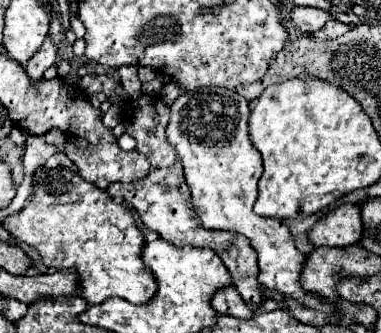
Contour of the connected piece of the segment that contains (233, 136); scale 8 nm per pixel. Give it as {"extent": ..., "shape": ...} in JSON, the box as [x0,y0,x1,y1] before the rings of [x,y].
{"extent":[166,87,330,311],"shape":[[[200,87],[194,91],[184,91],[170,107],[170,123],[166,127],[168,141],[176,149],[176,157],[184,165],[184,175],[186,183],[192,191],[192,203],[196,203],[196,211],[200,215],[200,221],[208,229],[222,229],[222,231],[232,231],[240,233],[250,239],[250,245],[258,253],[258,281],[272,293],[282,293],[290,299],[300,301],[306,307],[328,311],[330,307],[324,305],[316,293],[304,291],[298,283],[298,275],[304,263],[304,255],[294,247],[294,239],[284,225],[282,219],[272,219],[272,217],[260,217],[254,213],[254,203],[258,197],[258,179],[262,175],[262,157],[258,149],[252,145],[248,137],[248,115],[250,115],[250,105],[244,97],[240,97],[236,91],[226,89],[226,87]]]}

